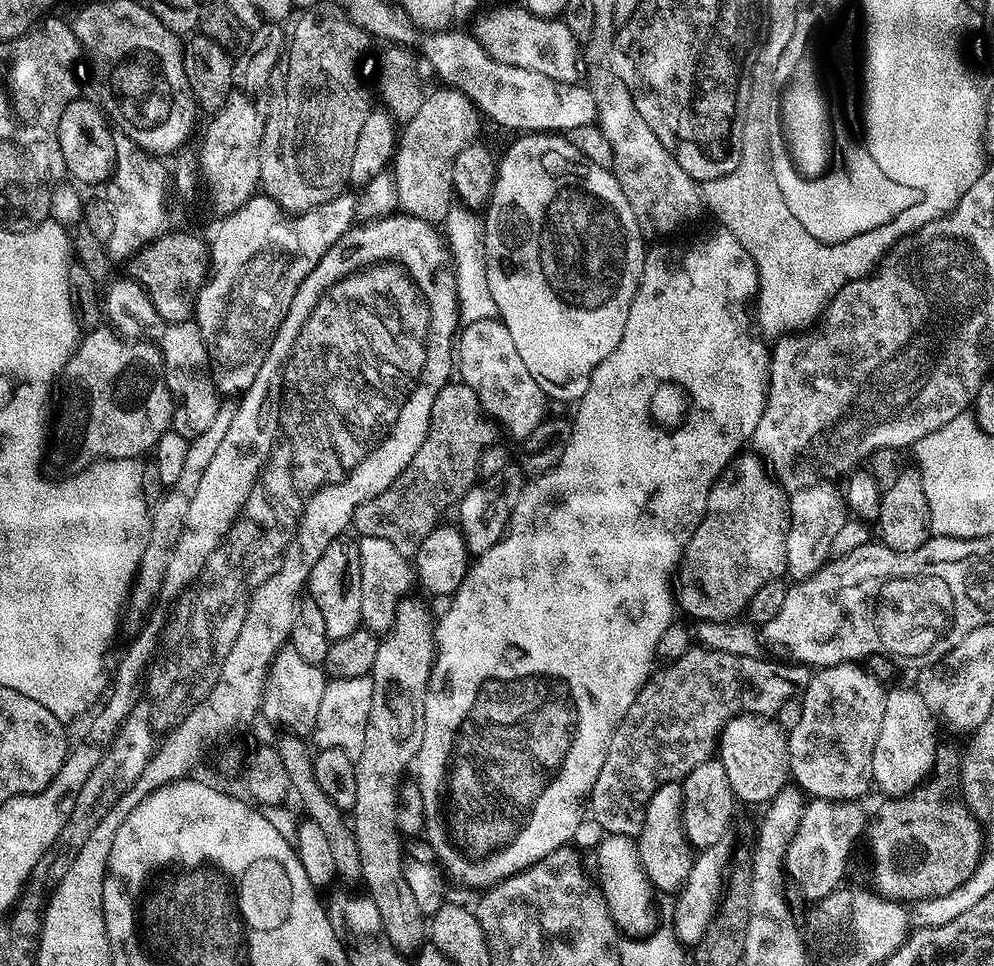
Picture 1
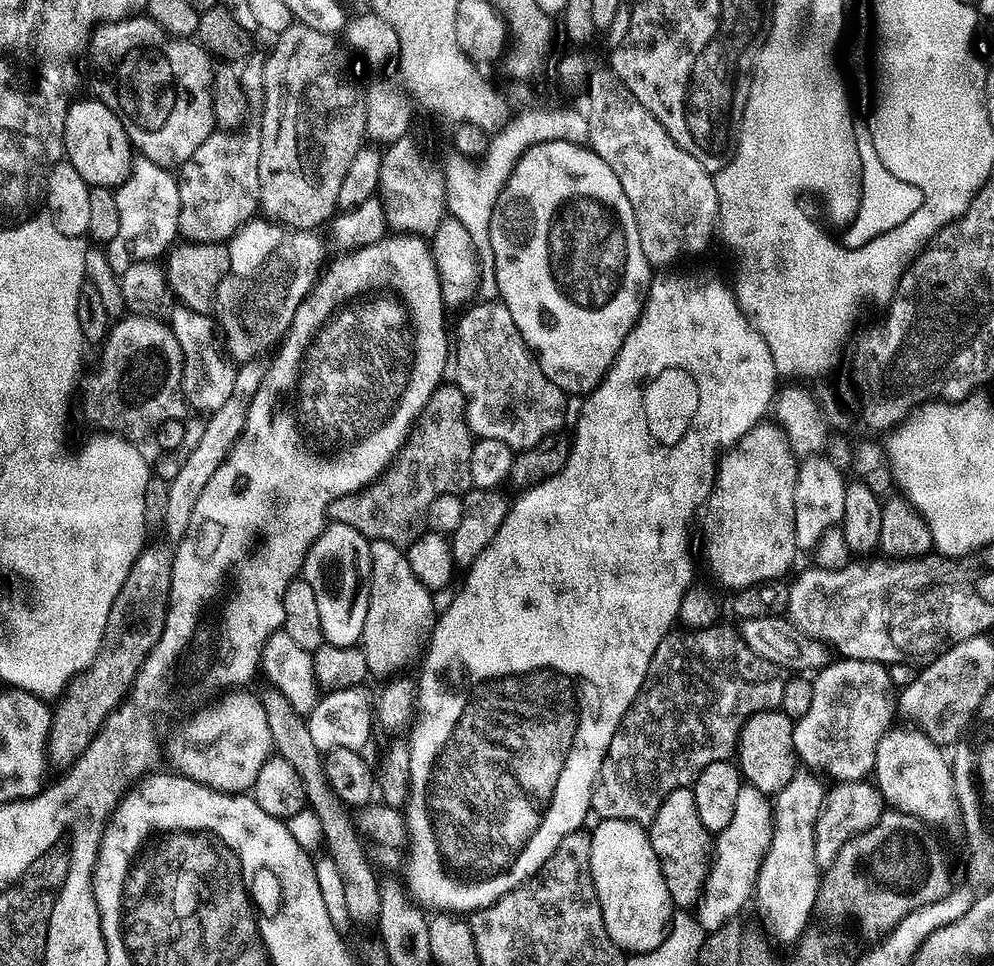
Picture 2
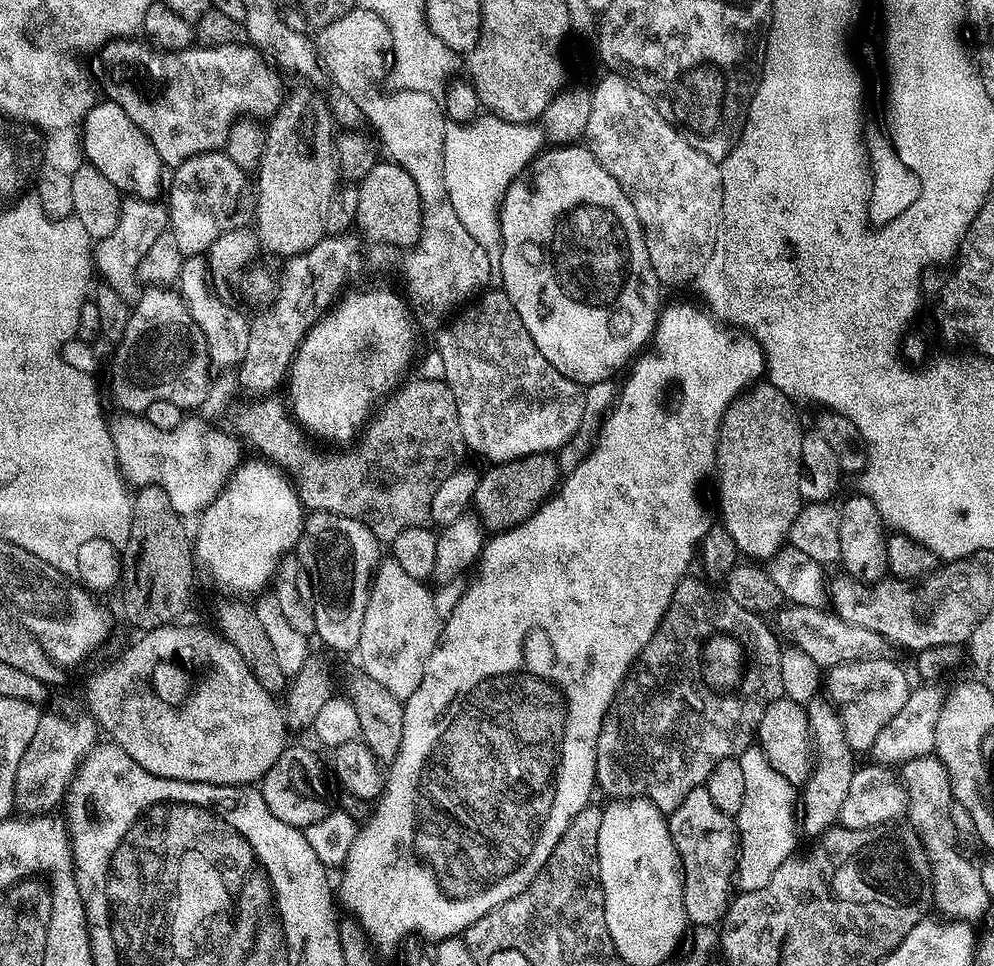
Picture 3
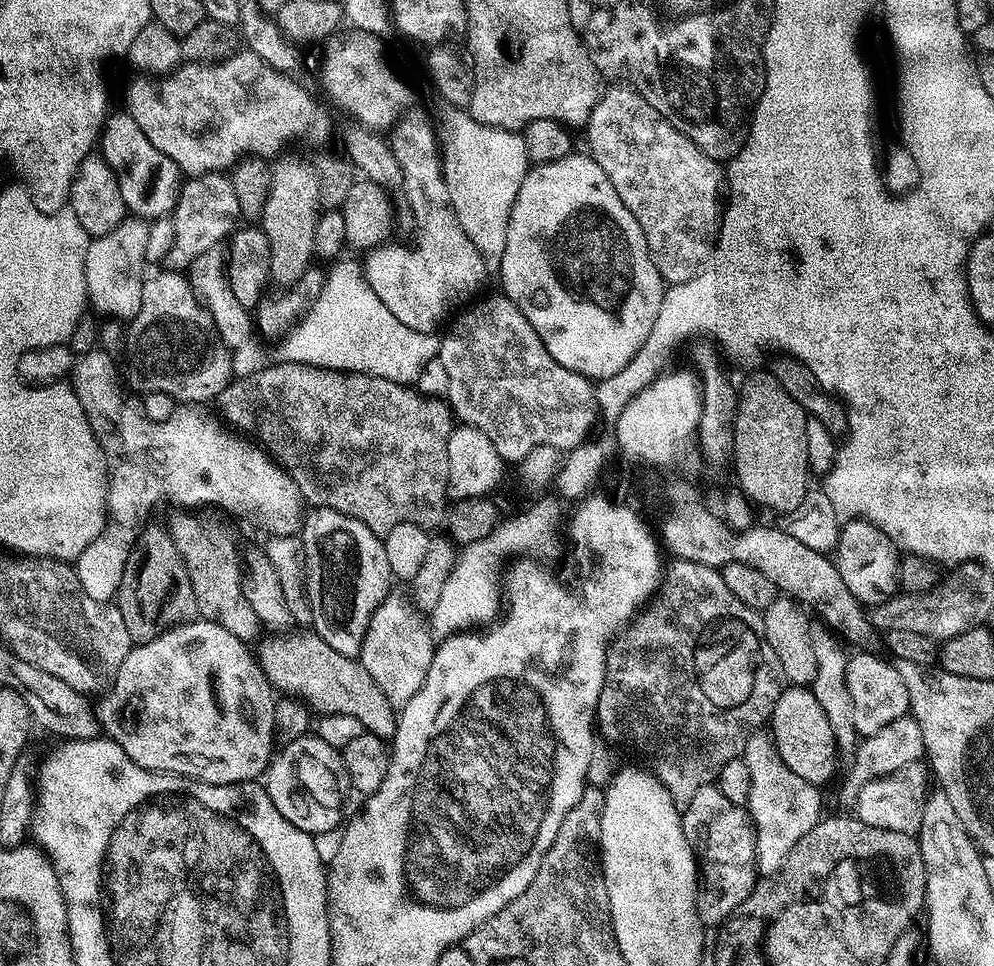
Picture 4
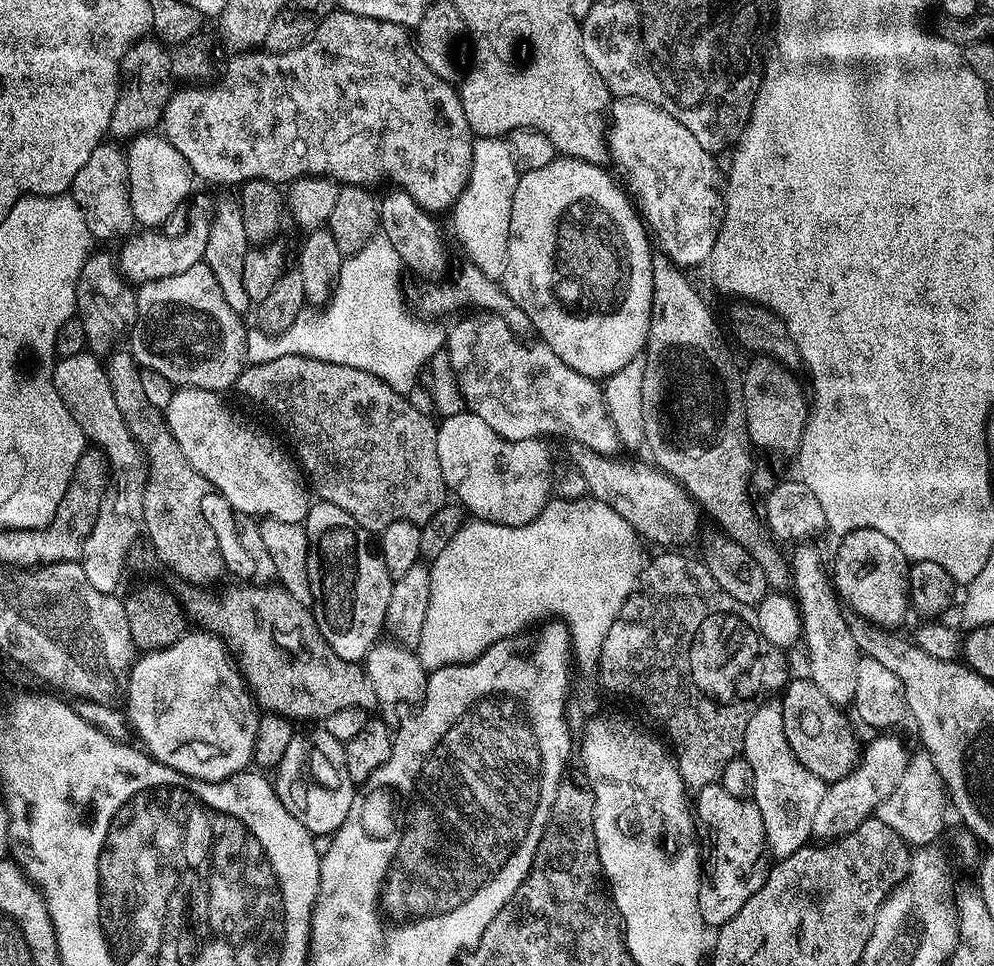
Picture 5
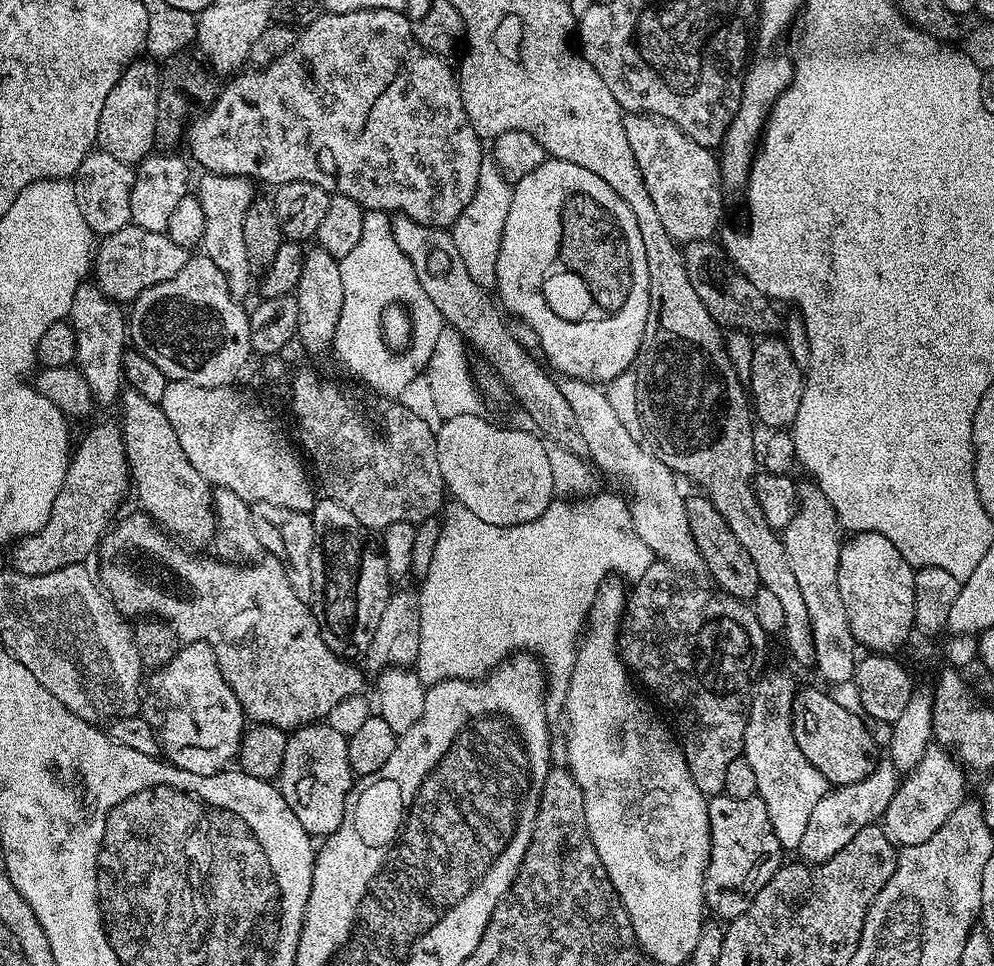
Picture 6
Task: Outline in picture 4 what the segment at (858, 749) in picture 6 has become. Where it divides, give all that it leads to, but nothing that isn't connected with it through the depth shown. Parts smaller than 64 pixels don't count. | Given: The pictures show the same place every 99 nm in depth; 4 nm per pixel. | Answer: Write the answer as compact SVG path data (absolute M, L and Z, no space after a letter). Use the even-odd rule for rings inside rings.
M788 686L781 694L770 719L770 735L782 762L786 762L786 766L790 766L798 778L806 778L806 782L824 786L835 774L838 749L834 730L822 706L816 701L816 695L807 687Z

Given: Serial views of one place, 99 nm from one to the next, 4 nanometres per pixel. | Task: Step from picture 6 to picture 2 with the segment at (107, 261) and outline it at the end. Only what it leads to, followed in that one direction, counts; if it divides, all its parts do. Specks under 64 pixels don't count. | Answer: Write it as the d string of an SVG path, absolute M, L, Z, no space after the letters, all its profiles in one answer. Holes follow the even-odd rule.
M213 131L211 136L190 154L185 164L178 168L178 210L179 235L193 244L224 244L235 236L241 226L257 215L260 206L260 187L258 186L258 154L260 137L243 136L243 131Z

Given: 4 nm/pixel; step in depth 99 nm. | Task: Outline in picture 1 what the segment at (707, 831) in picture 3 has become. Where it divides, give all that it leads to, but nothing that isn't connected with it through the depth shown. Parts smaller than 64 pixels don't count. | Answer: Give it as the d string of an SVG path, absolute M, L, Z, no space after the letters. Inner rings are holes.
M679 783L663 784L644 807L644 825L638 837L640 865L657 893L679 893L692 869L694 849L684 832L684 790Z

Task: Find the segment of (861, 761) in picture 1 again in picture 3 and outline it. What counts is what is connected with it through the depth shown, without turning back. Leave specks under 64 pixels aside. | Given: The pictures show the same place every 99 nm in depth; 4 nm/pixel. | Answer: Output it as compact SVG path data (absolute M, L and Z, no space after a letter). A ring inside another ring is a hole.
M849 659L847 664L834 665L826 672L826 696L830 701L831 707L837 716L840 717L840 725L846 736L846 742L852 748L853 753L864 754L871 753L874 746L874 740L878 734L882 734L882 726L906 706L906 698L910 691L908 676L892 660L856 660Z

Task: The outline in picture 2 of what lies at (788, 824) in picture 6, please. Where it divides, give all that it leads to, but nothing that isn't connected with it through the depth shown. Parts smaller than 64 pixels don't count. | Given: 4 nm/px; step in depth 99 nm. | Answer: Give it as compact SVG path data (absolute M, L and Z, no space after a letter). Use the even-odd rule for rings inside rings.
M741 783L738 803L726 830L722 830L714 840L714 855L704 883L704 893L694 915L700 921L705 933L718 930L727 920L735 920L740 911L753 899L756 879L764 861L766 850L772 841L774 804L765 793L759 792L753 784Z

